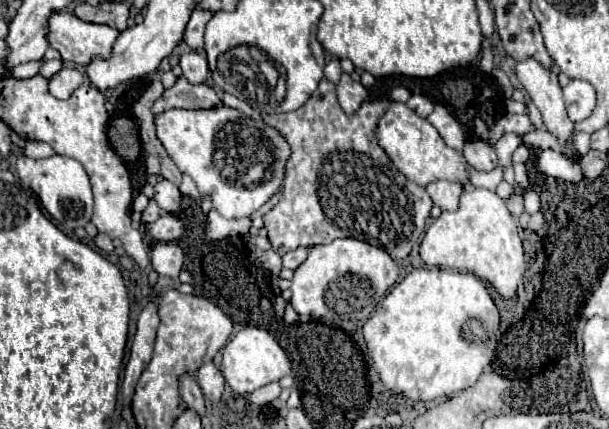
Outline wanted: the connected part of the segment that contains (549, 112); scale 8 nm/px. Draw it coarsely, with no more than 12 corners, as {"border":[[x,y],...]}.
{"border":[[535,59],[515,65],[547,131],[569,143],[575,157],[589,151],[565,111],[557,73]]}

